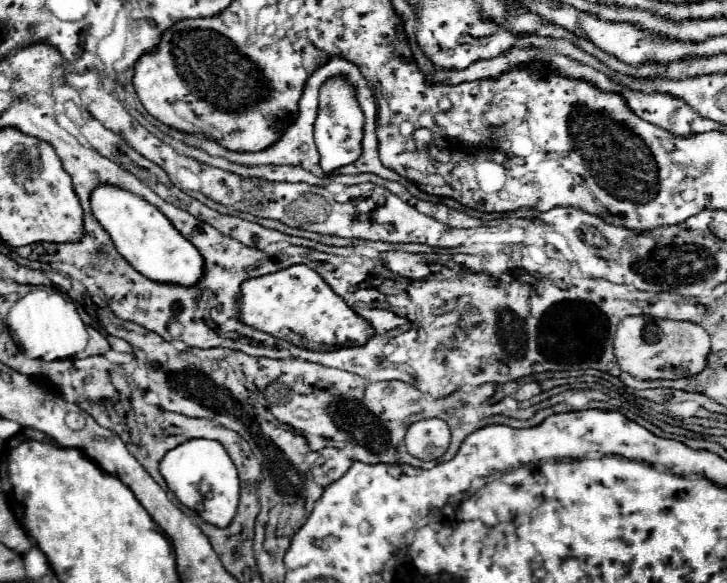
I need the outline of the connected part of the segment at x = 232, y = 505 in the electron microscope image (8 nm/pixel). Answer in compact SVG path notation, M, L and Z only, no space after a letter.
M189 439L171 449L161 461L161 475L175 497L211 525L227 527L239 507L239 473L225 447L211 439Z

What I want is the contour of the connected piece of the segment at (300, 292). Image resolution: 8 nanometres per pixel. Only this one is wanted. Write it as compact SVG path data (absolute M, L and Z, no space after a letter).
M307 265L249 279L241 285L241 321L265 331L277 339L289 341L311 351L365 345L375 331L367 319L361 319L327 283Z

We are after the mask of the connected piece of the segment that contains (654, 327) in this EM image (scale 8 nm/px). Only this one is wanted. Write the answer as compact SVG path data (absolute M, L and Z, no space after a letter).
M625 317L613 342L619 367L637 379L683 379L697 375L707 365L709 335L701 325L651 317Z

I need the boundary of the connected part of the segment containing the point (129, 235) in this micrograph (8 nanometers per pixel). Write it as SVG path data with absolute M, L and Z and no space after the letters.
M99 185L91 193L91 207L97 221L111 235L117 251L147 279L157 283L177 283L181 287L195 287L203 279L203 255L171 225L171 221L159 209L149 205L145 199L113 185Z

